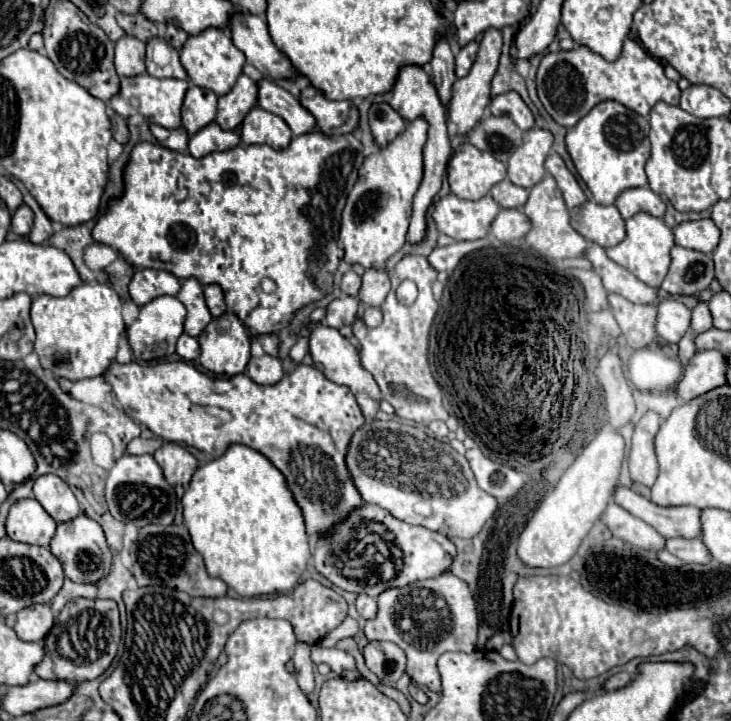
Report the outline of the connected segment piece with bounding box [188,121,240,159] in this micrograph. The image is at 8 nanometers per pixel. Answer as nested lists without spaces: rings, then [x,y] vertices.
[[[214,121],[210,125],[206,125],[204,129],[200,129],[196,135],[190,137],[188,143],[188,153],[196,155],[196,159],[200,159],[200,155],[208,155],[212,151],[226,151],[240,145],[240,135],[238,131],[222,131]]]

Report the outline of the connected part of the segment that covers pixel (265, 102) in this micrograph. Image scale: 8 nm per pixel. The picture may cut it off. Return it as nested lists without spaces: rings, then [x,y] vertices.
[[[268,79],[258,81],[258,105],[264,111],[282,117],[294,135],[308,133],[316,127],[316,119],[300,105],[300,101]]]

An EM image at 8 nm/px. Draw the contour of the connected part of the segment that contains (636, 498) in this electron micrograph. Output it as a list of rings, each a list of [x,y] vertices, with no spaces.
[[[618,485],[614,501],[628,513],[652,525],[662,537],[698,537],[700,509],[698,507],[660,507],[630,487]]]

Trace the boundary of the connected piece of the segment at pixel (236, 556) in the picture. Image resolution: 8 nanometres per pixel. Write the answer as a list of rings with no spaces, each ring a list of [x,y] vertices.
[[[230,445],[224,455],[220,455],[218,459],[202,465],[196,469],[184,497],[182,497],[182,509],[184,509],[184,525],[192,537],[192,545],[196,547],[196,551],[202,555],[204,565],[208,575],[222,579],[230,589],[234,589],[240,597],[258,597],[258,595],[268,595],[268,593],[288,593],[296,587],[298,579],[302,577],[304,569],[306,569],[306,561],[310,557],[310,543],[308,543],[308,535],[304,531],[304,519],[302,519],[302,511],[296,505],[296,501],[292,499],[292,493],[286,487],[286,479],[284,475],[258,451],[246,447],[246,445]]]

